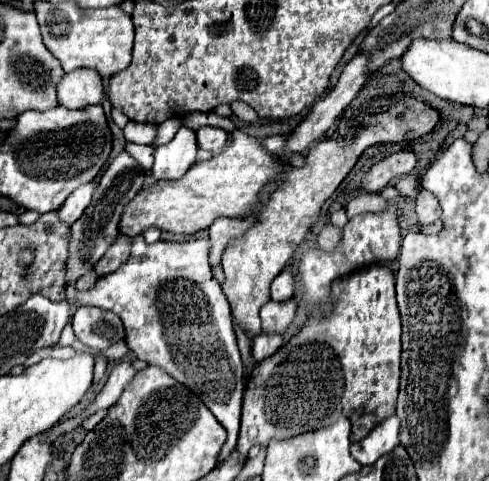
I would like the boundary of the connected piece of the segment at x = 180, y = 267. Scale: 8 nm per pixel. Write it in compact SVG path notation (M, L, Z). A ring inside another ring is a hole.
M134 237L130 259L118 271L100 277L92 291L78 291L76 305L96 305L114 311L124 323L128 349L140 361L162 367L204 401L204 405L228 431L228 439L218 457L218 463L222 463L236 447L246 379L232 329L230 307L220 283L212 275L208 255L210 239L186 243L156 241L146 245L142 237ZM170 317L172 351L166 335Z

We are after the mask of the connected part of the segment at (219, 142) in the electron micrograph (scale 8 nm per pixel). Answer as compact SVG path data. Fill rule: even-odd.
M202 127L196 133L196 137L198 137L198 147L210 153L218 153L228 141L228 133L220 127Z

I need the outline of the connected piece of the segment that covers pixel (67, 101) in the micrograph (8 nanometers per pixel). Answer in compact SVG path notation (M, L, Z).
M74 69L58 83L58 101L68 109L82 109L102 103L104 83L94 69Z

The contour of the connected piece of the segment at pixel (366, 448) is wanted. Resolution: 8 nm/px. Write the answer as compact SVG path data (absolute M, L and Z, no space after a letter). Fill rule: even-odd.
M396 415L388 417L378 427L374 427L374 431L368 437L350 445L352 457L362 465L374 465L378 457L390 453L396 445L400 445L398 431L400 431L400 419Z

